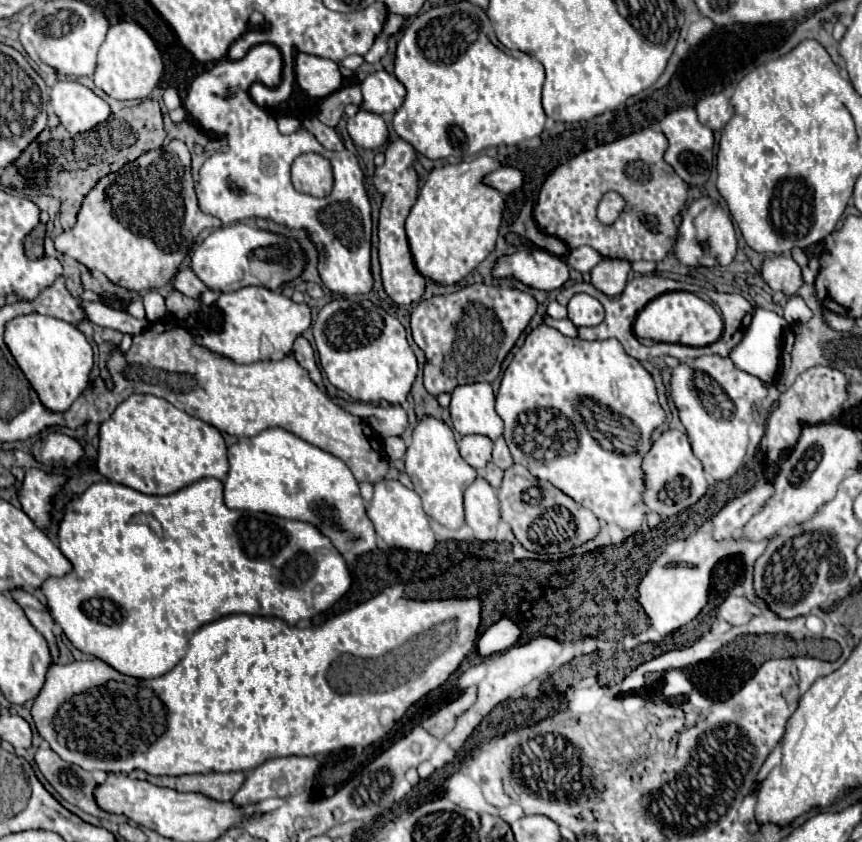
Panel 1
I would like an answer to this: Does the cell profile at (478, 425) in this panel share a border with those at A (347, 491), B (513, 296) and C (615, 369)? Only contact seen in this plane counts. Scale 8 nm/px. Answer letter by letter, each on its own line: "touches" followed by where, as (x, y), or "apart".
A: apart
B: touches (470, 383)
C: touches (499, 416)

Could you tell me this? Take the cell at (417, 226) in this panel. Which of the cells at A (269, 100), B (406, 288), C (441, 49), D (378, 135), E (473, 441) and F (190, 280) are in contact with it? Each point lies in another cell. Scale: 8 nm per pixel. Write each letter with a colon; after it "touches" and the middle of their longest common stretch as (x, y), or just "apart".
A: apart
B: touches (408, 241)
C: touches (471, 157)
D: apart
E: apart
F: apart

